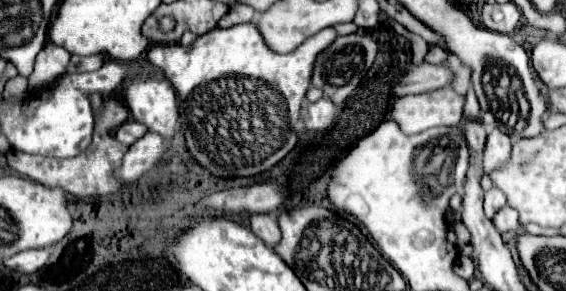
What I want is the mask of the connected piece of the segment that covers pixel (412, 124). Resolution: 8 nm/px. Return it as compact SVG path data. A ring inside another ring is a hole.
M451 86L439 88L439 90L431 90L425 94L417 94L417 96L403 96L399 100L395 100L393 104L393 120L399 122L401 130L405 130L405 134L419 134L425 132L429 128L435 126L455 126L461 120L463 114L463 104L465 104L465 96L457 94Z

